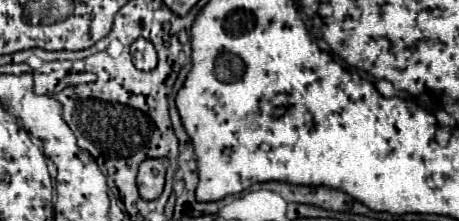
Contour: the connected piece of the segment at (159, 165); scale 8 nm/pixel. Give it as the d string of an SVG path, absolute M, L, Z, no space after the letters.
M146 159L138 171L140 197L146 201L160 197L164 189L164 175L166 175L166 167L160 159Z

